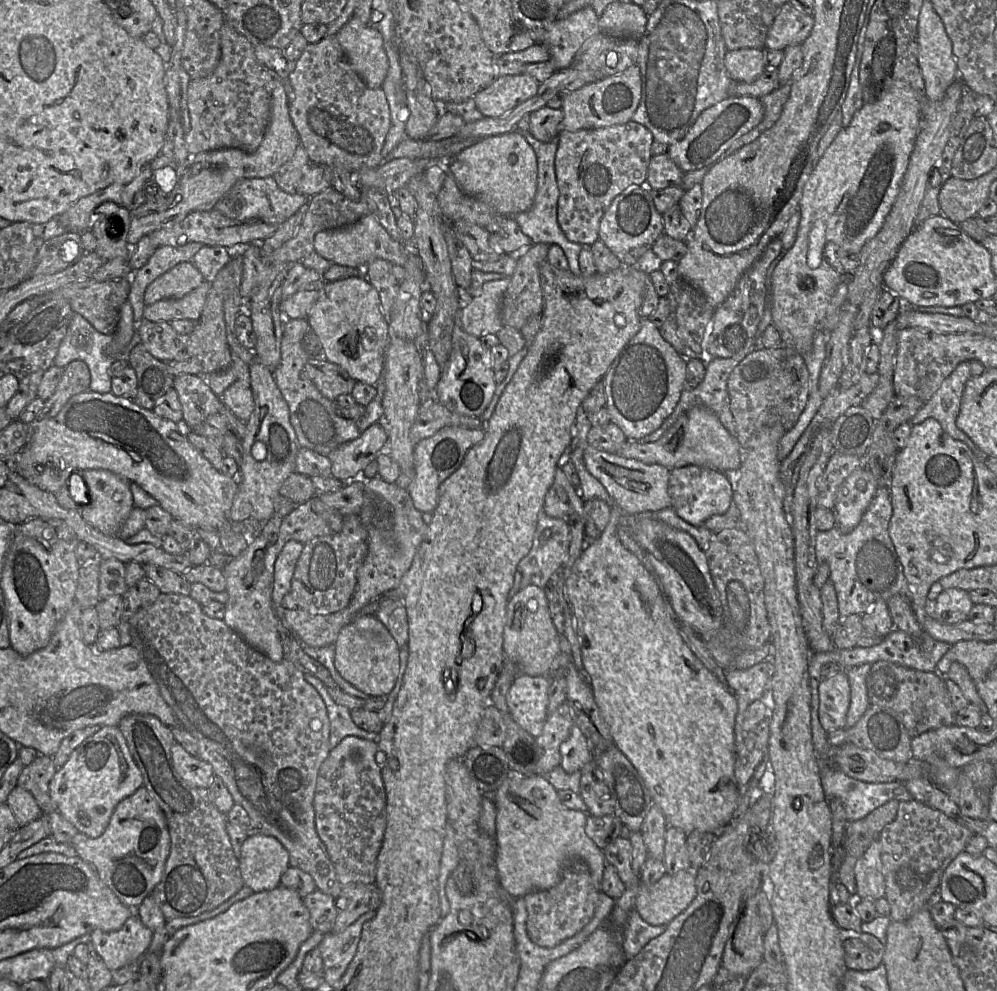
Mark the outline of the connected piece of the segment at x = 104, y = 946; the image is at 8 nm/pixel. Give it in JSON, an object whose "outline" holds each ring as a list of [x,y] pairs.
{"outline":[[[134,911],[116,931],[93,930],[90,933],[90,941],[107,968],[113,972],[138,963],[148,951],[153,934]]]}

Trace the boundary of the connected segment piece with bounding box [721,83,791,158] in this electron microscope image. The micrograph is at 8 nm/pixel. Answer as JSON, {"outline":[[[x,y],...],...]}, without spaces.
{"outline":[[[788,83],[759,98],[764,107],[762,121],[752,130],[737,139],[721,158],[729,156],[742,146],[756,140],[764,131],[771,128],[779,119],[783,107],[790,96],[790,92],[791,86]]]}

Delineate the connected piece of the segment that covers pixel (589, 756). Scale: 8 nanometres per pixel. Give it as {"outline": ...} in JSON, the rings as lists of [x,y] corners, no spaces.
{"outline":[[[575,724],[567,740],[560,745],[561,767],[568,774],[580,771],[593,759],[593,752],[586,737]]]}

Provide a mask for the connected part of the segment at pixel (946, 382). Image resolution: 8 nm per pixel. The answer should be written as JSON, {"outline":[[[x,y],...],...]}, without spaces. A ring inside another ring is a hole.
{"outline":[[[963,361],[943,380],[938,390],[909,422],[913,426],[922,423],[927,418],[934,418],[940,423],[944,432],[966,444],[975,455],[976,445],[955,424],[960,411],[964,386],[969,377],[971,377],[970,361]]]}

